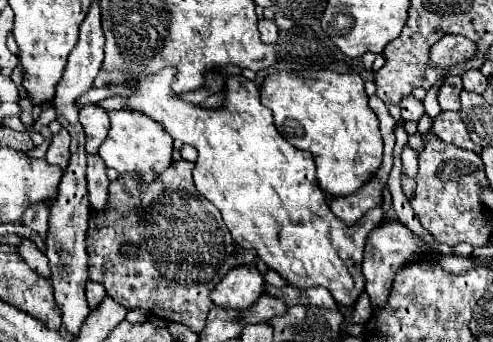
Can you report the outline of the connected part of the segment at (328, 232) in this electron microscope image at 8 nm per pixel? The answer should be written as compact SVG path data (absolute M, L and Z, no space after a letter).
M166 67L156 75L148 75L144 81L136 83L136 95L128 97L130 107L152 117L154 121L162 123L166 133L174 139L180 139L192 147L198 149L198 159L194 167L194 183L196 189L214 203L226 227L230 229L234 241L244 249L256 249L258 257L276 273L282 275L282 279L298 289L306 287L326 287L334 301L346 307L352 307L360 293L364 291L364 275L362 275L362 251L368 237L368 231L372 231L382 219L384 209L382 205L370 209L360 223L348 227L342 219L338 219L328 203L324 193L316 187L316 167L310 151L300 151L292 147L288 141L282 139L282 135L274 127L272 111L260 103L258 87L252 81L246 81L242 75L226 79L226 101L220 109L208 111L200 109L198 105L186 103L174 95L170 89L174 69Z

